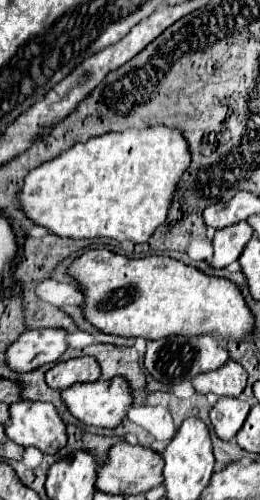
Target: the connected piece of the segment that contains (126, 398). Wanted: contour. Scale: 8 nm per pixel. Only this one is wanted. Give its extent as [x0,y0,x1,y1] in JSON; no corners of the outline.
[61,377,133,427]

